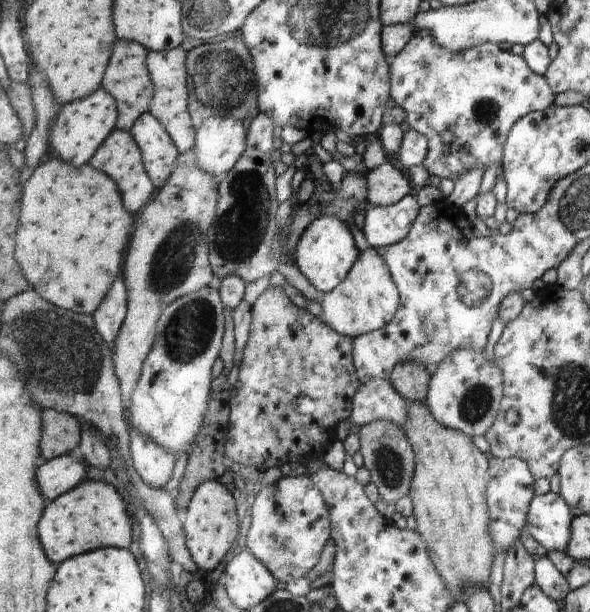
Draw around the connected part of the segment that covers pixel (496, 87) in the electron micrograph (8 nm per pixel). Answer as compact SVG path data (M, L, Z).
M416 32L408 41L408 44L406 44L406 46L404 46L404 48L394 57L392 70L394 102L406 112L406 121L409 124L409 128L423 134L426 137L426 140L428 140L428 154L423 162L424 168L426 168L432 176L449 178L452 181L458 180L461 174L464 174L466 170L480 166L480 168L484 168L485 171L487 168L490 168L490 166L494 166L494 164L498 166L497 176L502 176L504 148L509 130L516 124L516 121L520 120L525 114L546 110L551 105L554 105L554 102L556 101L556 93L549 85L547 78L544 78L544 76L539 74L534 74L534 71L530 70L529 63L525 61L525 58L522 58L522 55L514 55L510 50L502 50L494 42L488 42L478 46L470 46L467 51L462 50L462 52L448 51L446 46L438 46L438 42L434 41L430 34Z

